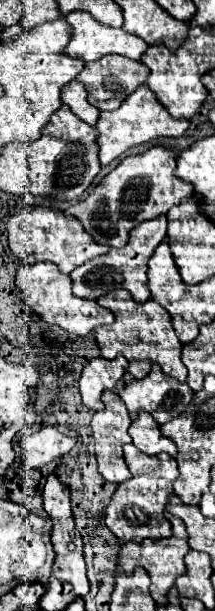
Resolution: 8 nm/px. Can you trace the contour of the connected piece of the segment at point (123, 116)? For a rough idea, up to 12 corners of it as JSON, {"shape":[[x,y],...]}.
{"shape":[[138,87],[96,123],[100,165],[188,129]]}

